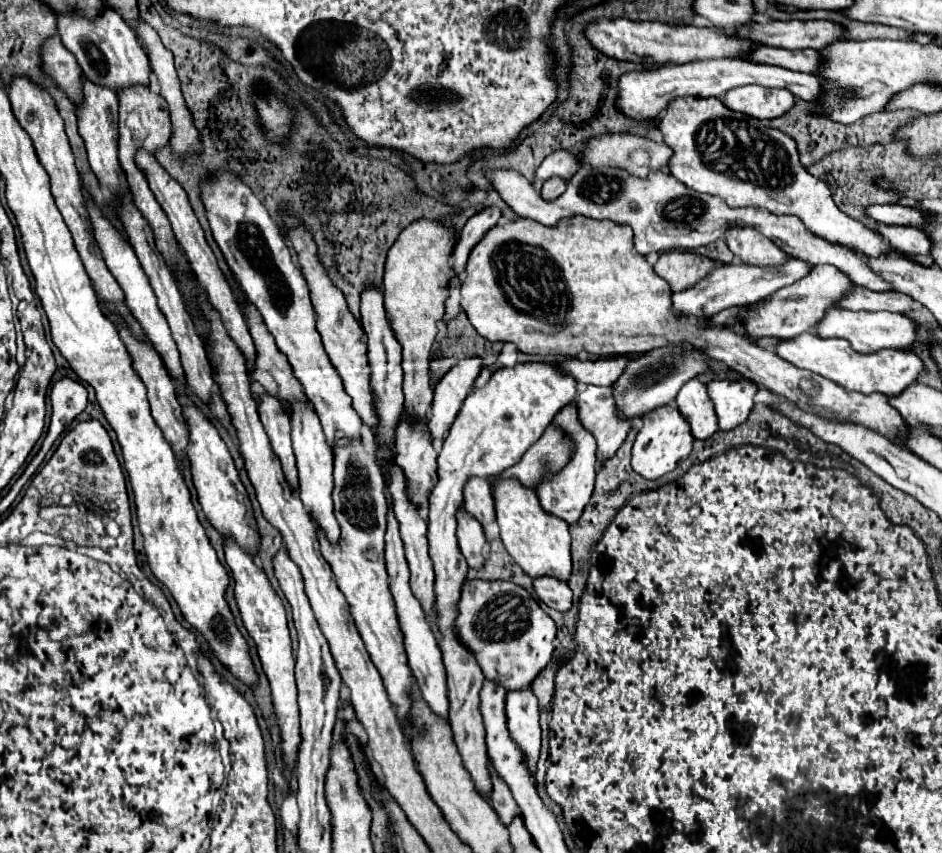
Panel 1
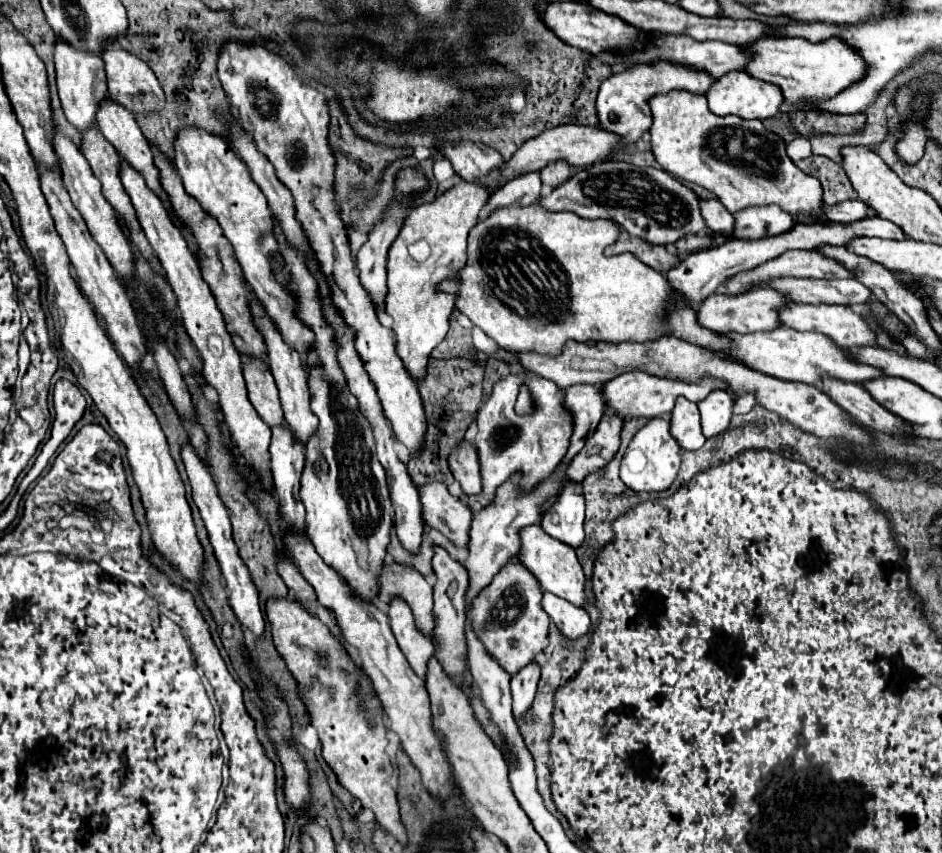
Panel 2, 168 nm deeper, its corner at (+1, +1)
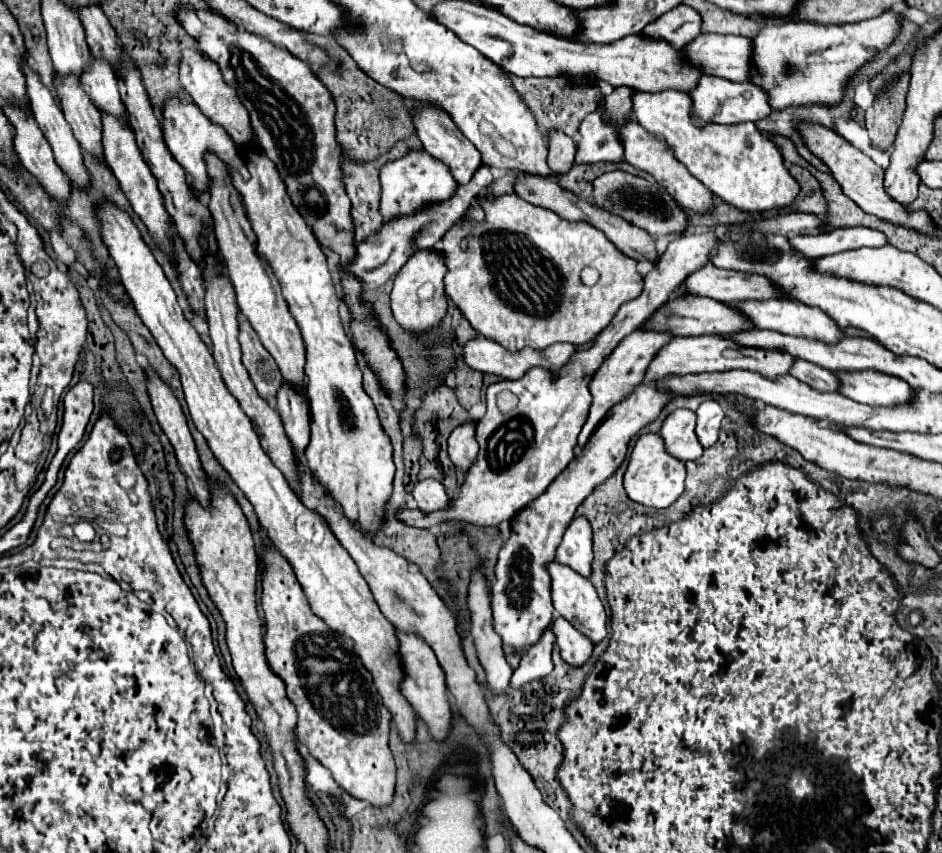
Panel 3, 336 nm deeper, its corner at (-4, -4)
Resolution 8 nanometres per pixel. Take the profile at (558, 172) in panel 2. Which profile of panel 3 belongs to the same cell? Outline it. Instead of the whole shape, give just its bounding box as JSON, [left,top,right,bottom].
[548,129,576,175]

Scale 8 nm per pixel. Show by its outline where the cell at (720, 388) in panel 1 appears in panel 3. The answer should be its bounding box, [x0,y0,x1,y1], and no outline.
[696,399,724,449]

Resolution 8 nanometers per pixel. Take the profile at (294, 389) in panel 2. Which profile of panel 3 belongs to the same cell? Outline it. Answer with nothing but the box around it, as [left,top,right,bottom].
[204,153,306,379]

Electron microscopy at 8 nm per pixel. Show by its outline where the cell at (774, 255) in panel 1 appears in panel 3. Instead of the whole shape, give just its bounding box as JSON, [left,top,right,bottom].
[618,119,714,211]

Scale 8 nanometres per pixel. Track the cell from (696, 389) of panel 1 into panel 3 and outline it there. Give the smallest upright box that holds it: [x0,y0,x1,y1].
[660,409,702,461]

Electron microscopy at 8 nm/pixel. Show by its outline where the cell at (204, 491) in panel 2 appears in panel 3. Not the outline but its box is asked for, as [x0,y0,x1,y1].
[146,375,208,499]

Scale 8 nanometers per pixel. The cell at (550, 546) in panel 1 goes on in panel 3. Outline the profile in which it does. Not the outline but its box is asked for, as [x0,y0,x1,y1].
[548,563,606,645]

